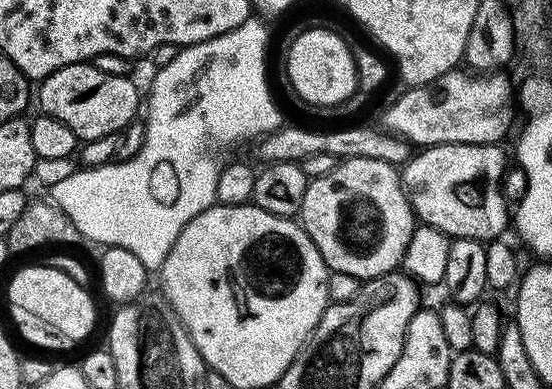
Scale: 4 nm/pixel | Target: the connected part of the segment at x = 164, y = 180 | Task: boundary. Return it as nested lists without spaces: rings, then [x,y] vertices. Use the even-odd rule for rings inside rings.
[[[250,20],[231,32],[223,32],[206,42],[181,48],[178,55],[169,64],[160,67],[156,71],[157,75],[153,78],[153,87],[149,90],[149,111],[145,115],[143,114],[145,123],[143,148],[139,148],[139,152],[135,152],[135,156],[131,156],[131,160],[126,162],[114,160],[106,162],[103,166],[77,168],[74,174],[69,174],[66,178],[59,179],[53,186],[53,195],[51,195],[53,205],[58,206],[69,217],[71,224],[75,224],[75,228],[79,228],[82,239],[89,241],[90,238],[91,241],[98,242],[98,247],[101,248],[107,246],[127,248],[131,252],[135,252],[135,256],[139,256],[139,260],[143,260],[145,269],[150,272],[156,271],[162,266],[167,252],[171,252],[175,240],[179,240],[179,232],[183,232],[183,228],[191,219],[199,216],[199,212],[211,208],[217,202],[215,184],[219,184],[219,172],[223,165],[222,159],[217,159],[217,153],[220,150],[227,149],[228,146],[237,146],[240,142],[251,141],[250,143],[252,143],[254,140],[270,134],[271,131],[277,130],[283,125],[281,110],[277,107],[277,102],[273,99],[272,92],[269,91],[268,80],[265,79],[265,45],[268,42],[269,34],[265,31],[264,24],[256,22],[256,20]]]

